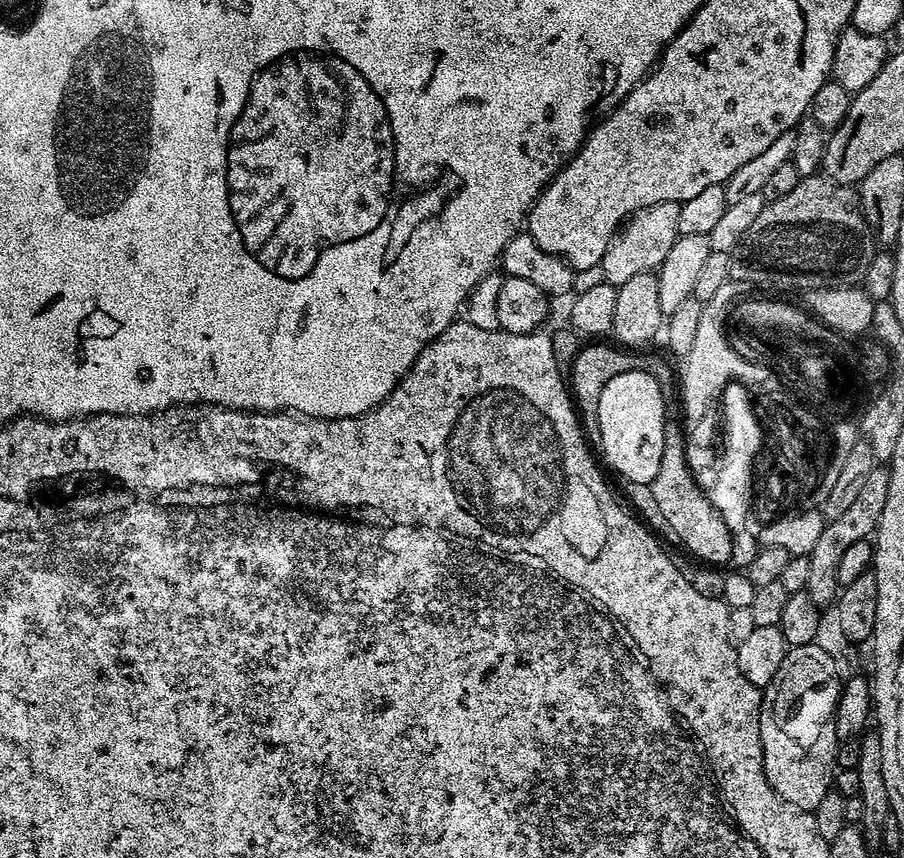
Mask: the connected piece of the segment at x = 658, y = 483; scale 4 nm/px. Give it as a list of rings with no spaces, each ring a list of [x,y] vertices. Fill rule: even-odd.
[[[662,450],[662,466],[658,466],[658,474],[654,474],[651,483],[654,499],[666,522],[670,522],[672,536],[680,539],[690,555],[708,564],[727,565],[732,558],[732,535],[720,512],[708,501],[707,491],[696,485],[691,466],[690,458],[676,460],[676,454]]]

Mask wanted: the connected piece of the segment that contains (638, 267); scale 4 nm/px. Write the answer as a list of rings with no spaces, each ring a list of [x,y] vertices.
[[[658,202],[654,206],[639,208],[627,217],[626,223],[617,231],[606,254],[602,254],[600,259],[604,283],[619,286],[629,281],[634,274],[655,273],[670,248],[681,237],[678,228],[680,207],[680,204],[674,202]]]

